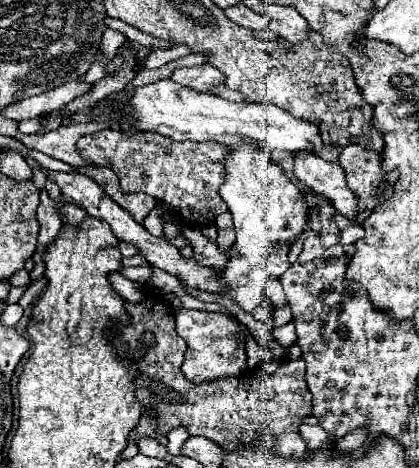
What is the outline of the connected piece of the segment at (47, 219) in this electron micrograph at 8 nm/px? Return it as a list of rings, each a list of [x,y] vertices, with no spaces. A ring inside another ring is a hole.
[[[40,192],[40,206],[38,206],[38,222],[40,222],[40,234],[38,234],[38,248],[32,256],[34,270],[30,272],[30,278],[38,280],[44,276],[44,252],[48,244],[54,244],[54,238],[58,236],[62,228],[62,220],[56,212],[56,202],[48,196],[48,192]]]

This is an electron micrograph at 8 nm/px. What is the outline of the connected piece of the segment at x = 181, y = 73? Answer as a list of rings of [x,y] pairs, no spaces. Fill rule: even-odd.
[[[202,64],[202,66],[194,66],[194,68],[174,70],[172,80],[182,86],[188,86],[192,90],[206,90],[208,92],[210,86],[224,82],[224,74],[210,64]]]

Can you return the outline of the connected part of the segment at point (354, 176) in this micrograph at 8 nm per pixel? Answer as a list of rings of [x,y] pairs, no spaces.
[[[350,144],[342,148],[338,164],[346,172],[346,184],[354,194],[358,196],[358,212],[370,210],[378,204],[378,186],[380,182],[394,182],[398,178],[396,172],[384,174],[380,166],[380,154],[374,150],[368,150],[364,146]]]

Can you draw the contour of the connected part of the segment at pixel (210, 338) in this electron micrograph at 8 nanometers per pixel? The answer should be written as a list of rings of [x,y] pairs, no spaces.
[[[184,306],[178,308],[174,314],[176,314],[176,332],[188,344],[182,372],[190,382],[202,384],[202,382],[212,382],[218,378],[242,374],[242,370],[246,368],[246,350],[244,350],[246,330],[236,320],[220,312],[188,310]]]

